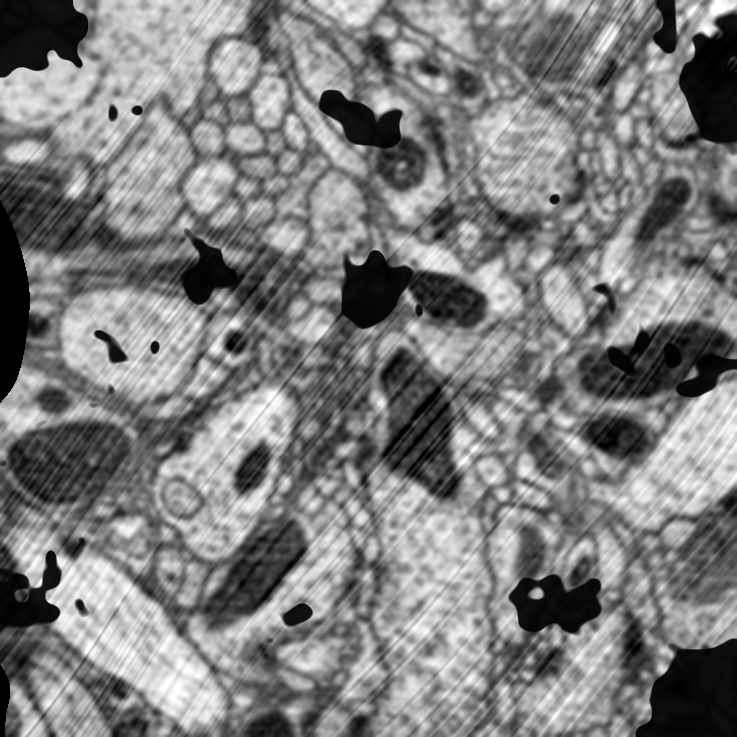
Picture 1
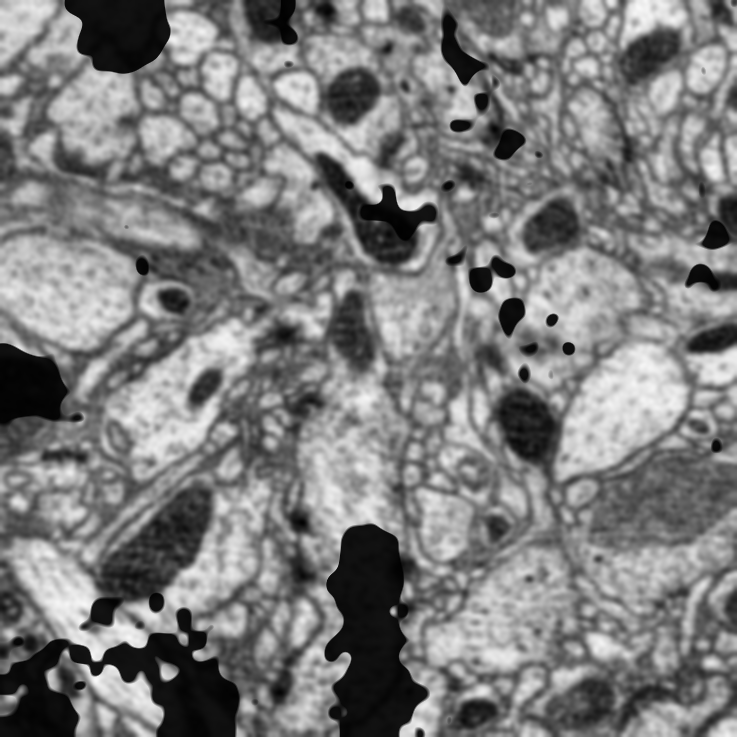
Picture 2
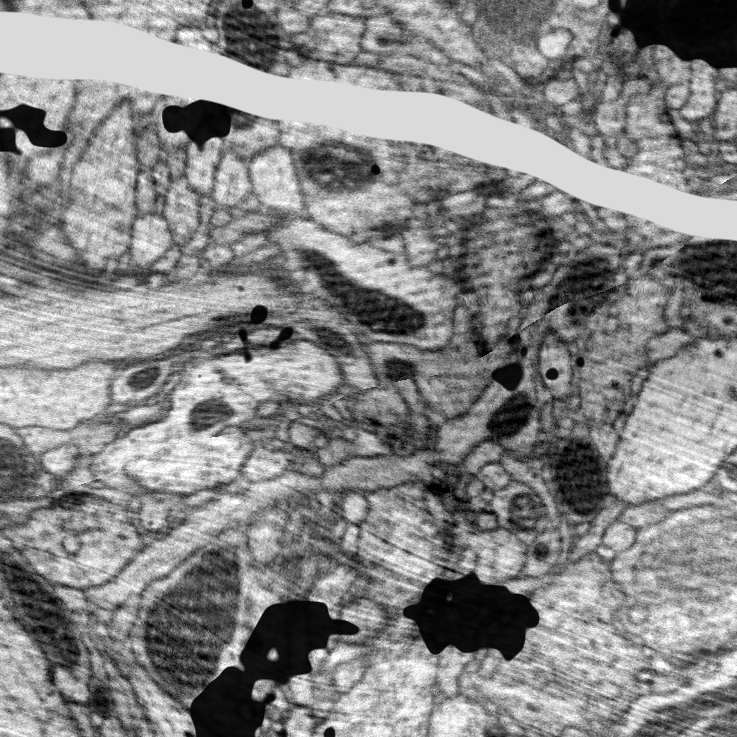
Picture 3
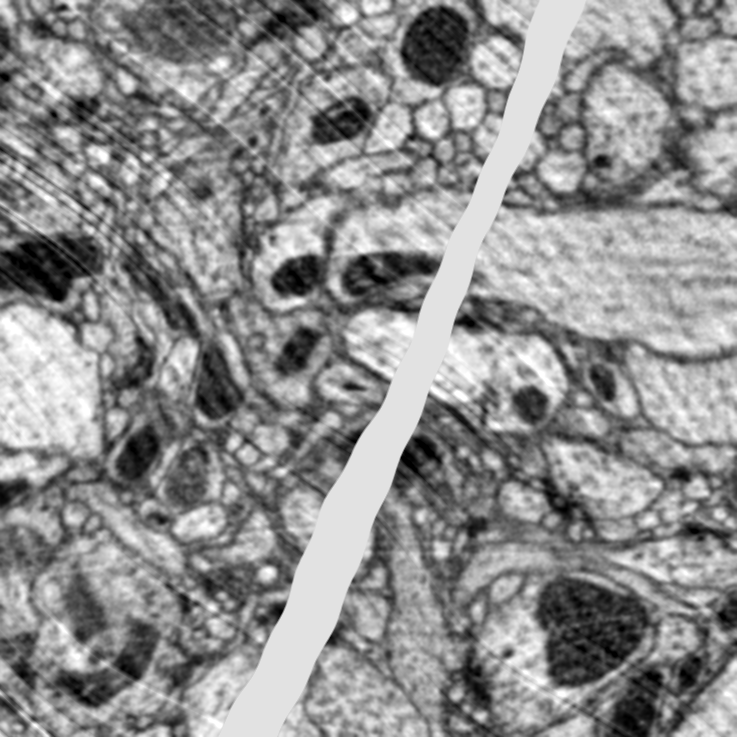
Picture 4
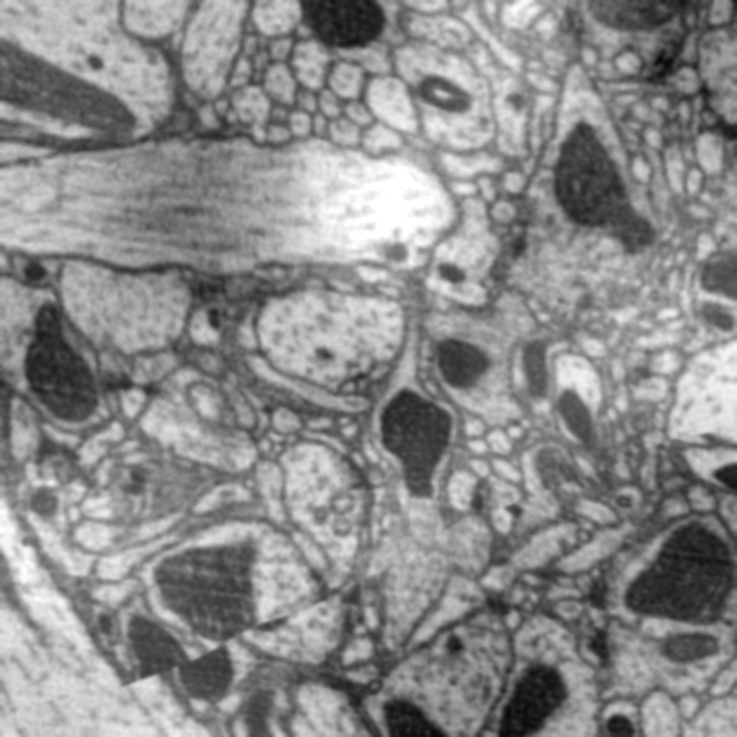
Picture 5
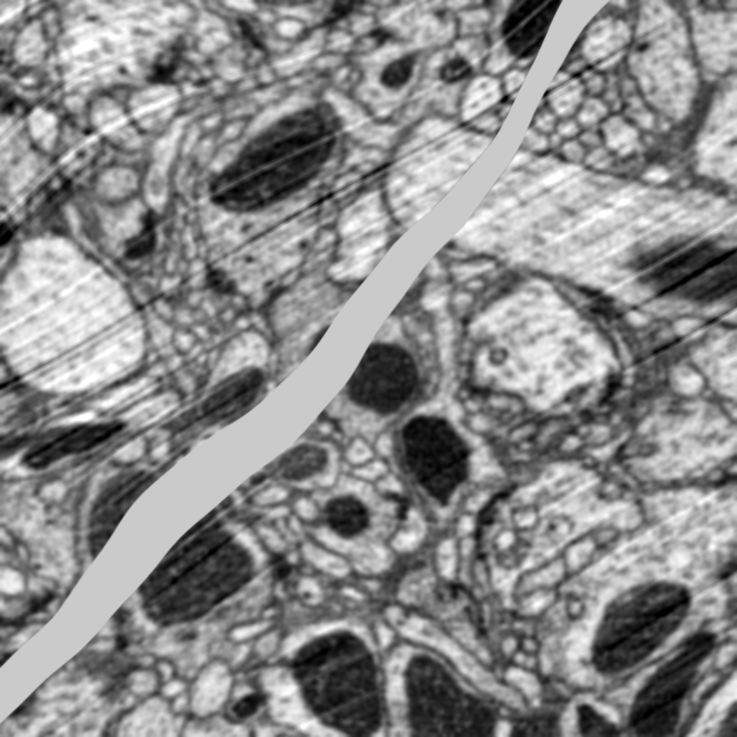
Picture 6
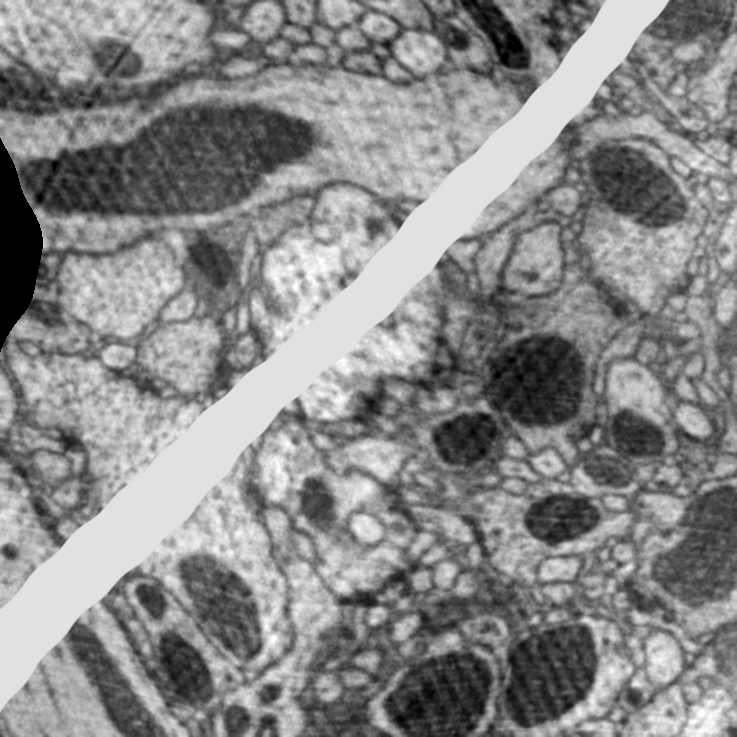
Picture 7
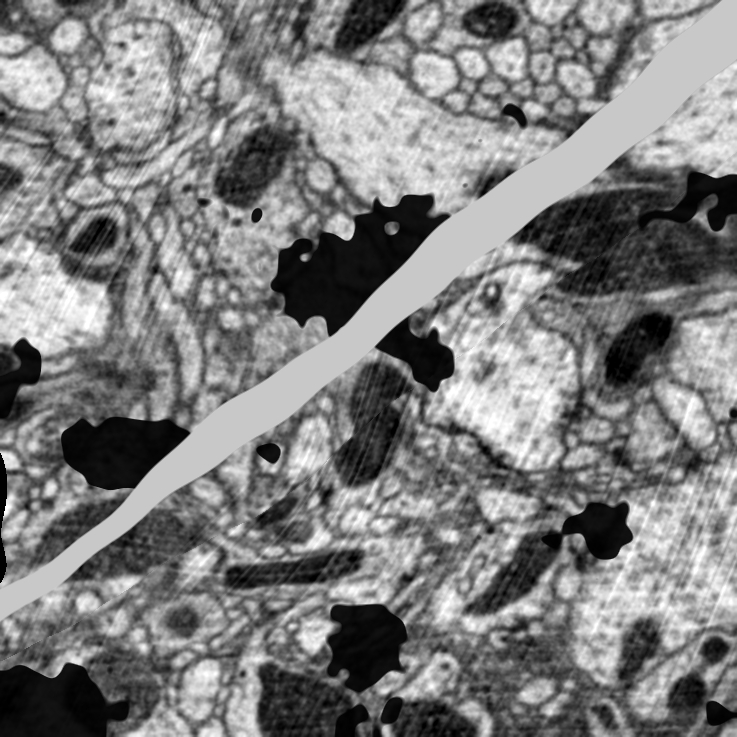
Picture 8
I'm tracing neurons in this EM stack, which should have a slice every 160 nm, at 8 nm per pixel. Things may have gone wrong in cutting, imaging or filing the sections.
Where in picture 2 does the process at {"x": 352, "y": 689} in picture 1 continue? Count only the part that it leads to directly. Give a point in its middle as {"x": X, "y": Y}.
{"x": 307, "y": 618}

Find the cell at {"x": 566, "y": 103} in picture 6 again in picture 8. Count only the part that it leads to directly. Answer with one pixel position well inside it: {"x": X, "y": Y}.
{"x": 507, "y": 60}

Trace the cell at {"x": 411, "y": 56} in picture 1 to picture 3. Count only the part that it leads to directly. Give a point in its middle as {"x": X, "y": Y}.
{"x": 335, "y": 37}

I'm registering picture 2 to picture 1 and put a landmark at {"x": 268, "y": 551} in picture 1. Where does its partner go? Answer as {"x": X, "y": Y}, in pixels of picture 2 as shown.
{"x": 198, "y": 494}

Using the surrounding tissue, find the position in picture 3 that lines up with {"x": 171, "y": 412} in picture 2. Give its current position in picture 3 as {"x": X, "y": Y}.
{"x": 197, "y": 446}

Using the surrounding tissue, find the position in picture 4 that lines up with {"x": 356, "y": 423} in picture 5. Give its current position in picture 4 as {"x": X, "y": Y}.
{"x": 464, "y": 464}

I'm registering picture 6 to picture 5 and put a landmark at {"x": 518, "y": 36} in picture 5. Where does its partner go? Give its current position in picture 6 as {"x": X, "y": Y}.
{"x": 402, "y": 21}

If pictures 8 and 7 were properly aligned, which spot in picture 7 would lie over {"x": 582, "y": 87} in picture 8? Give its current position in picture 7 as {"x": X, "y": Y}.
{"x": 262, "y": 18}

